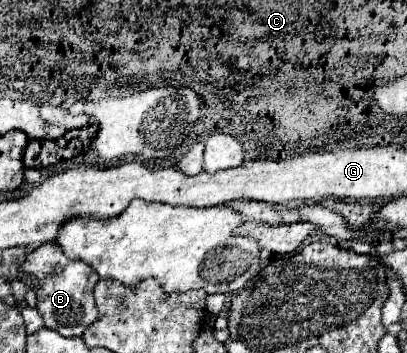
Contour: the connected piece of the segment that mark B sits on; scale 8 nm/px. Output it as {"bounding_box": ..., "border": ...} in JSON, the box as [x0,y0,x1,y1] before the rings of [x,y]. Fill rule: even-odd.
{"bounding_box":[20,243,98,337],"border":[[[46,243],[28,255],[28,259],[20,265],[20,273],[32,279],[34,293],[38,299],[38,313],[44,319],[44,327],[58,331],[64,337],[82,335],[84,329],[96,319],[98,311],[94,305],[94,285],[98,283],[96,271],[88,267],[84,261],[70,261],[62,255],[56,243]]]}

